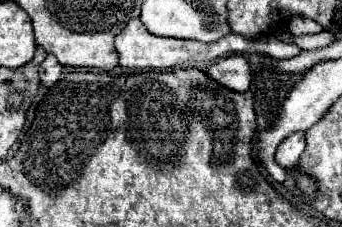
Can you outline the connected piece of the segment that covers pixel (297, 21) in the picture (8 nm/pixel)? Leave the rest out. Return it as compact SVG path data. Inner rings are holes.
M295 16L295 18L291 18L291 22L289 22L289 30L293 32L293 36L305 36L305 34L319 34L323 28L321 28L317 22L309 20L309 18Z

